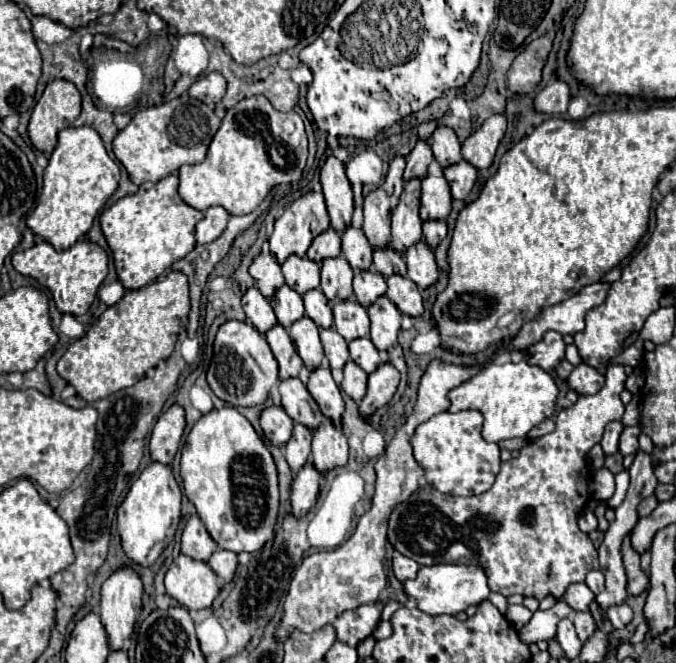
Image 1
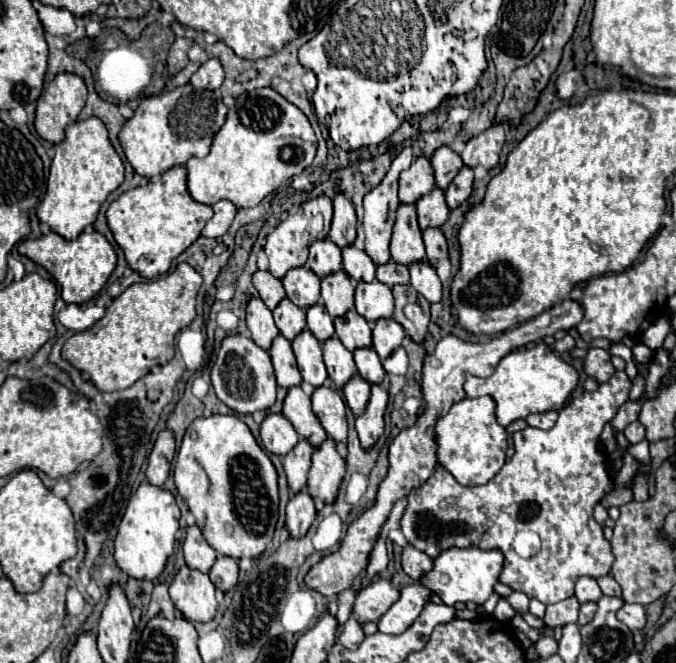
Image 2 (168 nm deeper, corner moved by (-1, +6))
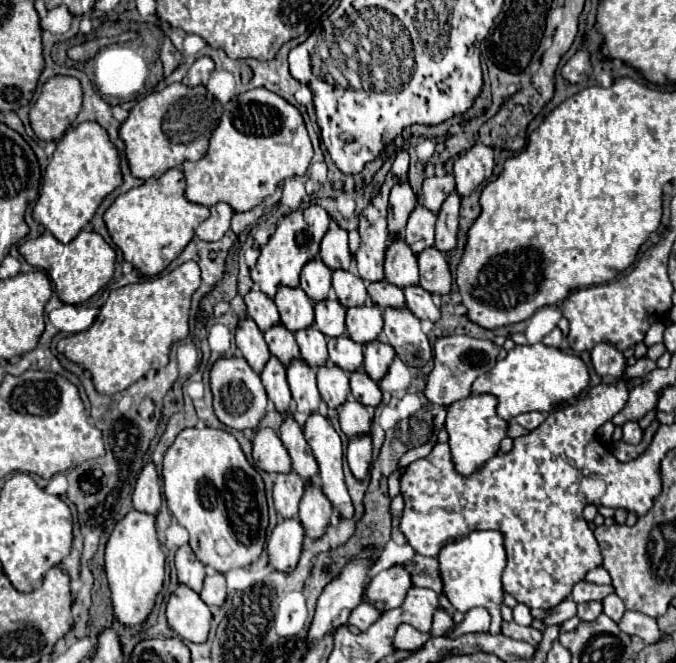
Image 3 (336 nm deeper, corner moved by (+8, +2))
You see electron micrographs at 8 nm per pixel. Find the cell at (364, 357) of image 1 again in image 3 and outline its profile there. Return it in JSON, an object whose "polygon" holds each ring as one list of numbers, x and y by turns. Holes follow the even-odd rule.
{"polygon":[[363,370,351,372,349,382,351,382,351,394,357,402,361,402,363,406,373,406,373,408,381,404,381,390,377,382,369,380,369,376]]}

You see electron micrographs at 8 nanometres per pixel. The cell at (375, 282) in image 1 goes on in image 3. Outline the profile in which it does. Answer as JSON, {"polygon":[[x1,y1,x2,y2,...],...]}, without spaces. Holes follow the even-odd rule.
{"polygon":[[365,304,361,308,349,308,346,311,347,336,357,344,369,344,379,340,383,318,381,310,373,308,373,304]]}

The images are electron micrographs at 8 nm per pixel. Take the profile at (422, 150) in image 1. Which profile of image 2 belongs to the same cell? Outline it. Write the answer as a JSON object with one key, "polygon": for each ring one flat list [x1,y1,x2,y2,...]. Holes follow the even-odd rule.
{"polygon":[[418,156,412,166,400,174,400,202,416,202,420,196,430,192,434,188,434,168,430,164,430,158]]}

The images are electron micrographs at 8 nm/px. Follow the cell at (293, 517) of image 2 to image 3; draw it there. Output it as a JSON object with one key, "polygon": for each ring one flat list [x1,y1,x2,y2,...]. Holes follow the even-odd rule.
{"polygon":[[297,518,283,520,279,526,275,526,267,544,271,568,277,572,293,572,301,556,301,546,303,528,299,520]]}

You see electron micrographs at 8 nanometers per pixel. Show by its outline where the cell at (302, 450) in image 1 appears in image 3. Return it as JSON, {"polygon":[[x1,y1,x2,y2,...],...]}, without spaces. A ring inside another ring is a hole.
{"polygon":[[295,472,277,474,275,488,273,488,273,502,275,502,275,510,281,518,297,516,301,496,303,496,303,484]]}

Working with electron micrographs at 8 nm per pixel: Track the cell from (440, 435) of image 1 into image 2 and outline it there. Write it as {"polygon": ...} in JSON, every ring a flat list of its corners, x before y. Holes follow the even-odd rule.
{"polygon":[[482,396,474,400,464,398,458,404,454,404,450,412,436,422,434,442,436,442,438,464,446,468,456,478,458,484,480,486,492,480,504,466,508,434,496,422,494,400,490,400,490,396]]}

